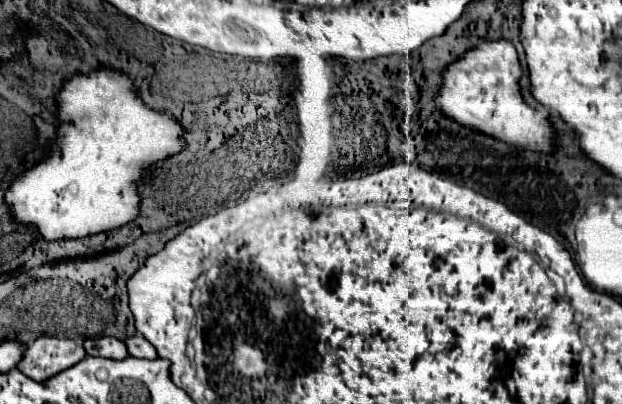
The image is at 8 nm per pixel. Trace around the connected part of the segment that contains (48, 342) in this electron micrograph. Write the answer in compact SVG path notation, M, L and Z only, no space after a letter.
M42 336L26 346L18 370L36 382L44 382L50 376L78 364L84 358L86 350L82 344L76 344L74 340Z

